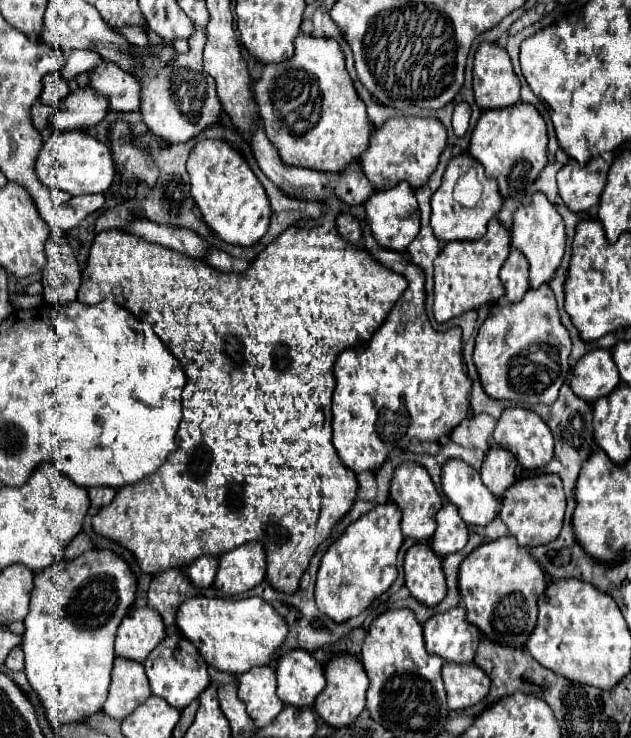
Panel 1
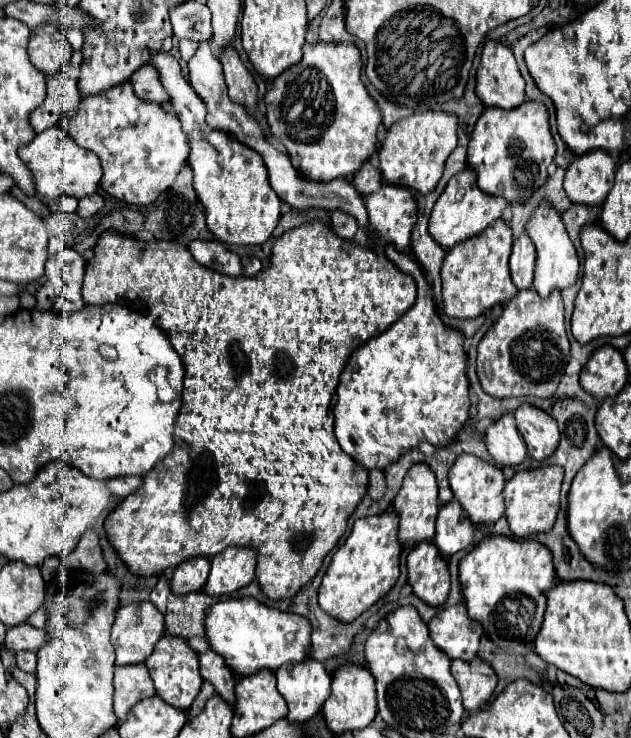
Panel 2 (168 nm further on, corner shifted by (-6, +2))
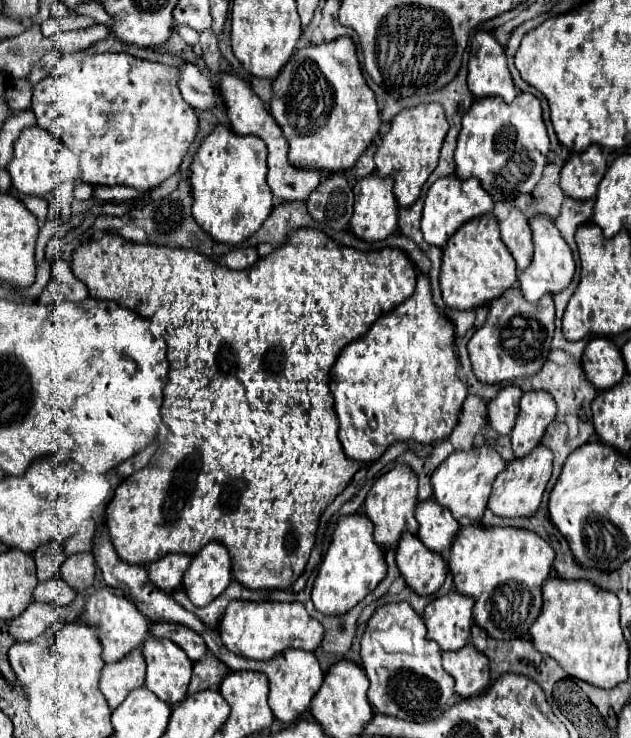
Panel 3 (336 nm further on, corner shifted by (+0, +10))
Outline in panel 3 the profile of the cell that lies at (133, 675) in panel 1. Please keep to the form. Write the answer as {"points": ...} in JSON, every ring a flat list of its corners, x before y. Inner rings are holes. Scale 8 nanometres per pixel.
{"points":[[137,648,119,662,105,664,99,688,109,702,109,708,117,708,121,700,125,700,125,696,131,690,141,688,143,682,145,682,145,660,141,648]]}

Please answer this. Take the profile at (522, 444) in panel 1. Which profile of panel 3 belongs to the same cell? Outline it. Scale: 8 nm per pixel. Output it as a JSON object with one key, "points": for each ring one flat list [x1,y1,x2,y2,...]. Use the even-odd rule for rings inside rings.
{"points":[[525,392,519,402,517,422,511,432,515,456,527,456,543,438,547,426,555,420,557,408,547,392]]}

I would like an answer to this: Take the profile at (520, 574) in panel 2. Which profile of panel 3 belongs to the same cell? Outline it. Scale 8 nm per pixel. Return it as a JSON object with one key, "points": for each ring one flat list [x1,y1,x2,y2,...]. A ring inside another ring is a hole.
{"points":[[461,528,449,554,453,584,463,596,475,600,473,618,491,638,527,638,531,624,541,612,541,584,555,560,553,548,535,532,523,528]]}

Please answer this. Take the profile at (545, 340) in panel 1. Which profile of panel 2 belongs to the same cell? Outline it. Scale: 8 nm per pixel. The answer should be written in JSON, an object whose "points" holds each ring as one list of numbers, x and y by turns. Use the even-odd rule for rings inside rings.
{"points":[[519,290,519,294,505,304,499,320,487,330,477,346,477,376,483,390,495,398,511,398,511,396,535,396,535,398,551,398,557,390,561,376,565,374,565,366,569,362,569,338,565,332,563,320,563,302,559,292,551,292,547,300,539,298,539,294,529,290]]}

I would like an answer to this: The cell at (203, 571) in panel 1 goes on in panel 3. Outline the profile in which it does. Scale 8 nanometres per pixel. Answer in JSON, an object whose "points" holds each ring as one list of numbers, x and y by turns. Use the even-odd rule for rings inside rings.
{"points":[[167,554,157,562,149,564,149,578,165,592,173,592,173,588,181,586,183,574,191,564,189,554]]}

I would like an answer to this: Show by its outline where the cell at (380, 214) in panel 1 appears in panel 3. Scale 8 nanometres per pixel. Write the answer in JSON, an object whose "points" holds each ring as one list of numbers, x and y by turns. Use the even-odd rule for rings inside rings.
{"points":[[369,174,355,188,351,228,363,240,385,240,397,230,399,206,393,194,393,178]]}

